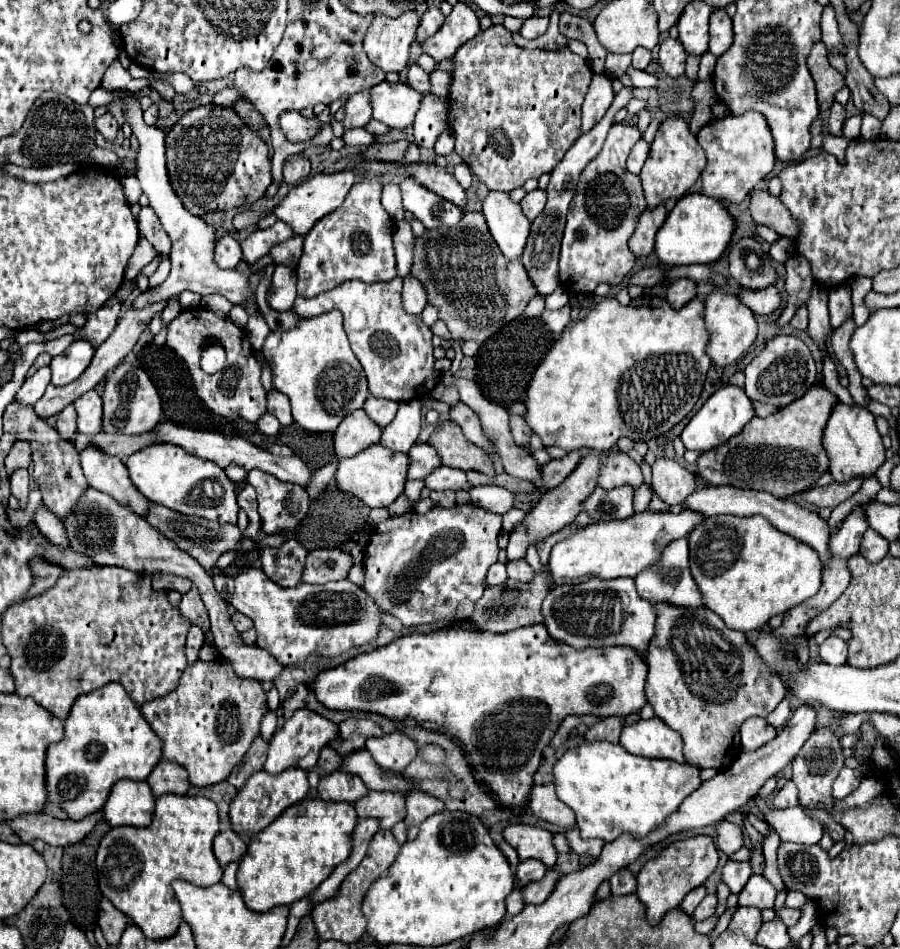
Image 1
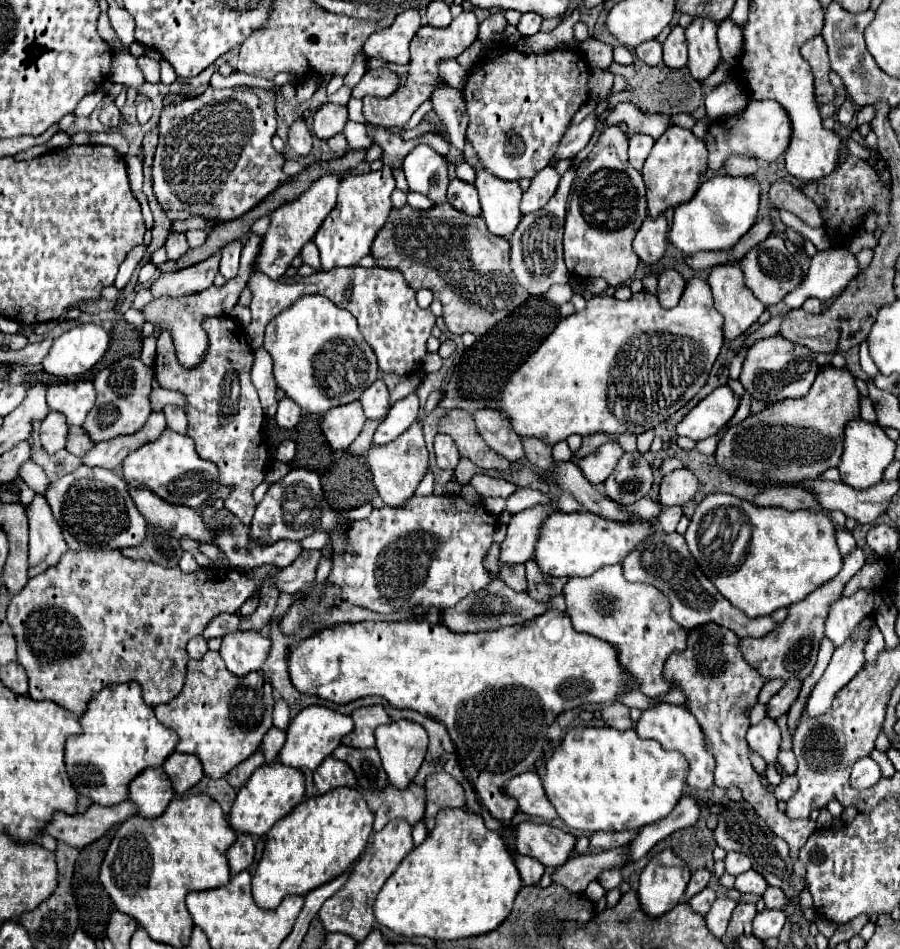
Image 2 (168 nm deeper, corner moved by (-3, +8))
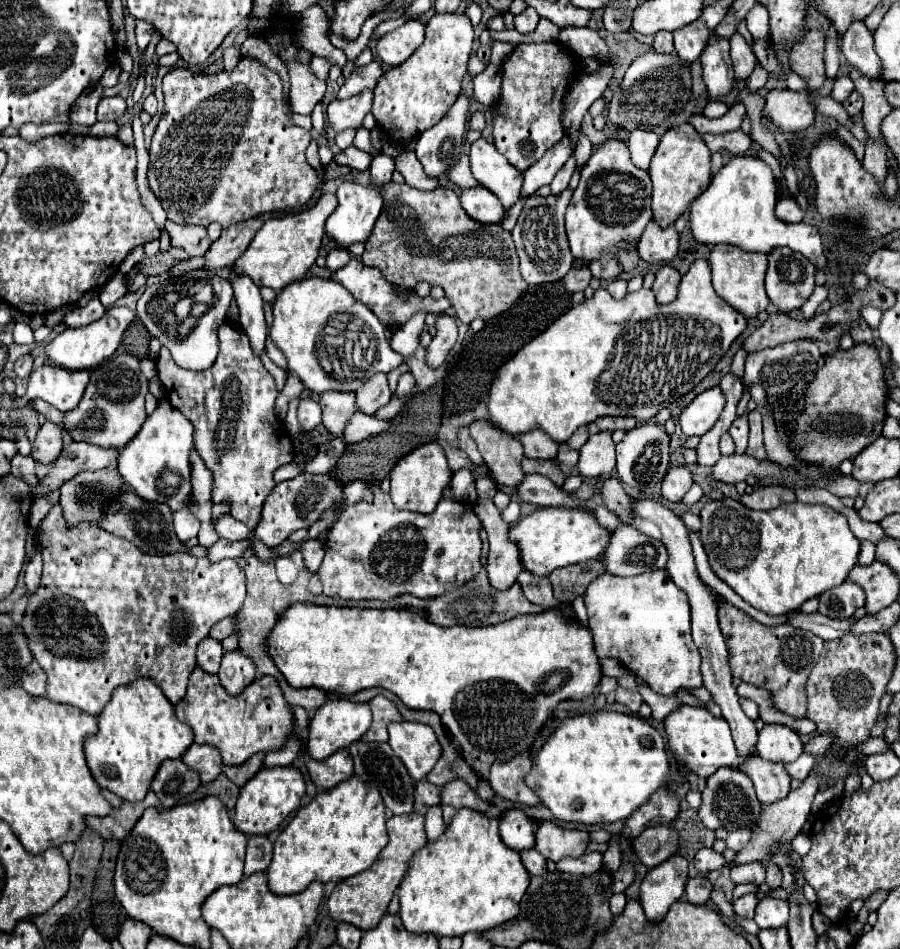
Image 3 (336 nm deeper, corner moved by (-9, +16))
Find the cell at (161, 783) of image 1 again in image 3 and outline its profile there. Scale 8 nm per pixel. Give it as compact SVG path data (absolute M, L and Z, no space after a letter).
M190 744L190 748L182 756L184 764L200 774L200 782L210 782L222 772L222 760L220 752L214 746L202 746L202 744Z

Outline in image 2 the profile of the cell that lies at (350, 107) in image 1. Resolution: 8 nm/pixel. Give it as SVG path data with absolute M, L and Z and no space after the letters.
M462 12L446 28L422 26L410 44L412 60L410 60L410 70L406 74L406 82L402 86L398 86L396 92L390 94L388 98L364 98L364 116L366 116L368 124L376 124L376 126L384 126L384 128L404 126L410 120L410 116L418 110L418 106L432 98L436 86L446 82L438 70L438 64L442 60L460 56L476 38L478 38L478 20L476 20L474 12Z

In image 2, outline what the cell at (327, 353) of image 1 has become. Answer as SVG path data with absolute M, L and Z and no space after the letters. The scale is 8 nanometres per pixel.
M320 294L302 296L282 310L266 326L264 348L274 360L278 388L300 408L314 414L358 400L378 380L376 354L360 334L354 316Z

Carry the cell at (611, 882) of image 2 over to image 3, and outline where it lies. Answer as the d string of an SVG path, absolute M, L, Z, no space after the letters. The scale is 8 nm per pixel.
M586 852L578 858L564 858L558 864L560 872L572 872L572 874L584 874L590 876L604 868L604 854L602 852Z

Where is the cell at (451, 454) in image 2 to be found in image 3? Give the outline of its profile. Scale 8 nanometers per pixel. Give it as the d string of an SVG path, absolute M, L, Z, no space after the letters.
M460 428L460 430L458 430L458 448L464 450L474 464L482 464L482 456L480 456L480 452L478 452L474 440L470 438L468 428Z

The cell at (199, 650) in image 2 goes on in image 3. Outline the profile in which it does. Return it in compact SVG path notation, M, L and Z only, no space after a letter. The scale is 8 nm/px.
M208 636L198 644L198 666L202 666L206 672L216 672L220 666L222 654L224 654L222 644Z

